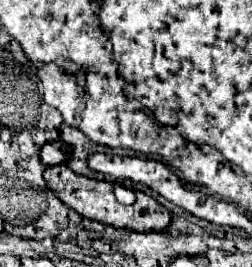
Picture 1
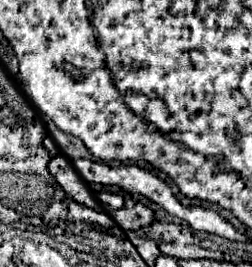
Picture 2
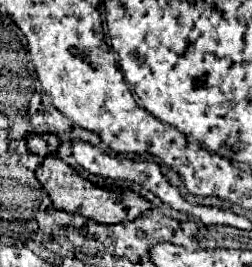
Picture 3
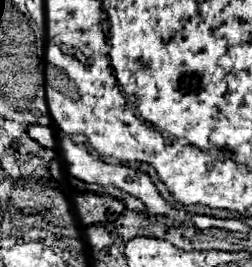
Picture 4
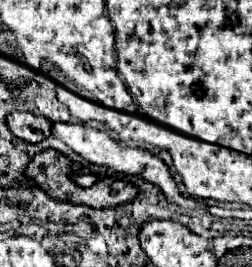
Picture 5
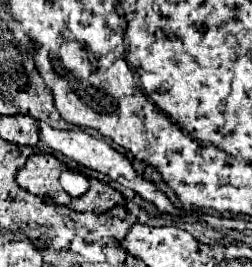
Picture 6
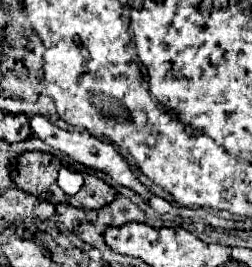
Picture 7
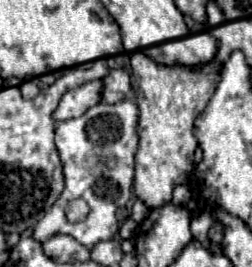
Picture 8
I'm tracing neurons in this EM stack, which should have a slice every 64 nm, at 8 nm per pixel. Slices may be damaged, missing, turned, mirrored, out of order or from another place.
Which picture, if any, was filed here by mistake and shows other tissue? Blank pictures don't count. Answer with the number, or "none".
8

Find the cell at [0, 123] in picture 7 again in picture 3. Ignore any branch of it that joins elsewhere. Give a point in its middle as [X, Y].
[44, 145]

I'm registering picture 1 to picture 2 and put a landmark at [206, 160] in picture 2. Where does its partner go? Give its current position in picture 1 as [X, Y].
[212, 155]

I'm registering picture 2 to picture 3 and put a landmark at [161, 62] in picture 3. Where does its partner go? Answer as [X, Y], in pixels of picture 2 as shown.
[155, 67]

